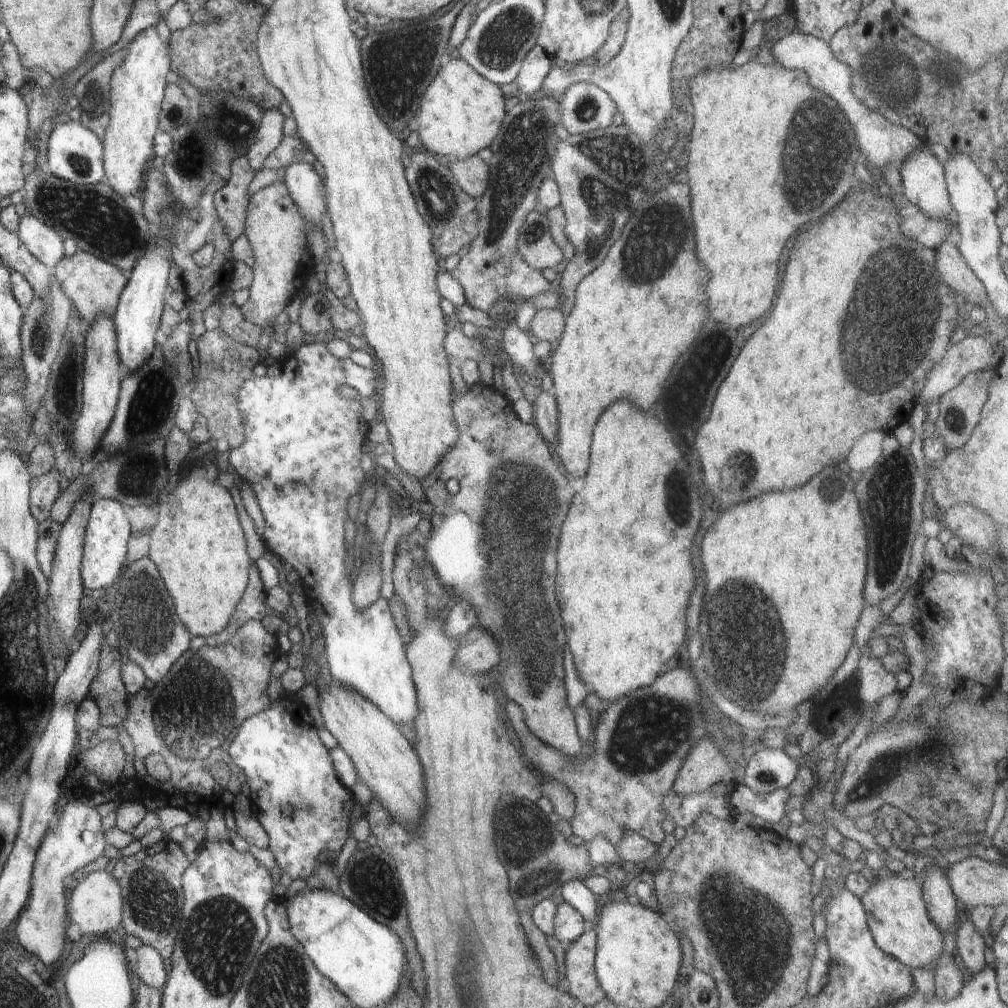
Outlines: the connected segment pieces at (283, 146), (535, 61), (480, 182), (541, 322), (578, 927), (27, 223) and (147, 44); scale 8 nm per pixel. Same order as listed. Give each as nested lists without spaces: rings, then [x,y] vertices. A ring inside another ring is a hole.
[[[298,135],[284,136],[280,145],[265,159],[262,168],[277,171],[296,162],[314,163],[314,156]]]
[[[537,44],[521,63],[517,78],[513,81],[518,87],[518,94],[534,97],[539,95],[545,77],[552,68],[550,58],[541,50]]]
[[[473,155],[465,160],[451,158],[449,164],[448,168],[460,186],[461,192],[479,200],[489,184],[489,166],[478,155]]]
[[[560,308],[537,310],[530,322],[530,335],[537,341],[559,342],[565,328],[565,315]]]
[[[564,902],[557,906],[554,919],[553,936],[563,945],[574,943],[586,930],[586,922],[570,904]]]
[[[32,216],[20,218],[16,234],[34,258],[51,270],[64,257],[63,241]]]
[[[158,12],[160,16],[160,21],[157,23],[156,26],[151,26],[146,28],[146,30],[140,32],[138,36],[136,36],[135,40],[132,43],[132,46],[130,46],[130,52],[128,52],[128,55],[124,58],[124,61],[120,66],[114,70],[114,74],[112,76],[112,80],[110,82],[111,88],[110,88],[110,93],[111,93],[111,98],[110,98],[110,103],[111,103],[111,108],[109,111],[109,124],[105,133],[105,136],[103,137],[103,142],[105,143],[105,170],[106,170],[106,178],[108,181],[110,181],[109,186],[116,192],[122,199],[125,199],[126,197],[129,197],[131,195],[139,195],[141,192],[141,187],[143,186],[143,179],[145,178],[145,168],[146,168],[146,162],[155,157],[154,155],[154,146],[153,146],[153,141],[155,138],[155,135],[158,133],[158,128],[159,128],[159,121],[160,121],[160,112],[162,109],[162,104],[163,104],[163,99],[165,96],[165,89],[167,86],[166,83],[166,75],[171,71],[171,51],[169,50],[169,42],[164,43],[160,39],[158,32],[157,32],[157,26],[158,24],[164,20],[165,21],[165,15],[161,15],[160,12]]]

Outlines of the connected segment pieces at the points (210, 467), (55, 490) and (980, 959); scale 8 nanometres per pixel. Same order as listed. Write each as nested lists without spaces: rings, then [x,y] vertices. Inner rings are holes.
[[[214,463],[198,466],[178,484],[171,502],[159,506],[158,519],[150,535],[148,558],[159,571],[163,584],[173,601],[182,625],[191,637],[210,638],[226,629],[235,614],[249,582],[252,561],[246,554],[245,534],[238,524],[236,508],[231,492],[216,482],[218,471]]]
[[[53,467],[47,474],[32,477],[29,483],[29,508],[38,526],[50,518],[54,502],[63,489],[61,469]]]
[[[961,911],[957,929],[956,954],[962,958],[962,963],[972,971],[980,973],[986,966],[985,943],[982,934],[978,933],[968,918],[967,911]]]

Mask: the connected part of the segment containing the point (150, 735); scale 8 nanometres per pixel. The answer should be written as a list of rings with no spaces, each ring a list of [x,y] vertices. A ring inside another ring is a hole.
[[[250,620],[235,633],[234,639],[220,647],[205,645],[199,650],[189,649],[183,653],[173,666],[170,666],[167,676],[156,683],[153,690],[139,691],[134,697],[127,700],[127,718],[121,726],[126,729],[134,743],[134,769],[136,776],[144,782],[158,786],[164,792],[186,792],[194,790],[200,792],[208,802],[222,800],[224,792],[232,792],[232,797],[239,793],[242,783],[245,782],[244,772],[231,760],[229,747],[232,738],[237,736],[240,726],[253,715],[268,710],[271,706],[267,695],[268,683],[271,675],[271,666],[280,657],[279,646],[275,635],[264,629],[260,621]],[[234,702],[242,702],[246,706],[246,718],[240,720],[238,706]],[[150,754],[159,754],[168,767],[170,778],[160,778],[162,768],[145,768],[146,758]]]

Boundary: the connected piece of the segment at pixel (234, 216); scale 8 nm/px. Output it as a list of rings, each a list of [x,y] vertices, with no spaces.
[[[244,155],[232,161],[231,171],[230,180],[213,194],[213,204],[232,244],[245,232],[245,219],[251,198],[248,187],[256,171]]]

